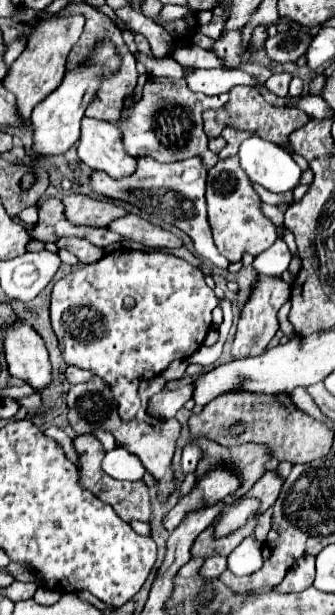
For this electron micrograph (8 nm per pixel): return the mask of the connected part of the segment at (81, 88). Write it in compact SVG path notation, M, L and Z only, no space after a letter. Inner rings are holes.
M101 42L101 44L97 44L97 52L93 54L93 58L87 64L83 64L81 68L77 68L73 72L67 72L61 86L55 92L51 92L49 98L45 98L41 104L37 104L33 108L33 114L31 114L31 128L33 128L31 152L35 156L51 158L51 156L65 154L79 140L79 124L81 124L83 112L85 112L89 100L93 100L93 96L99 88L101 76L117 70L117 66L119 66L117 52L113 50L113 46L109 42Z

